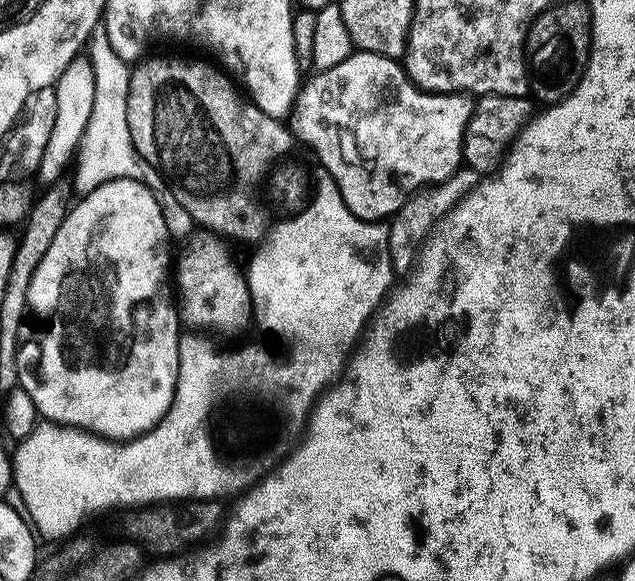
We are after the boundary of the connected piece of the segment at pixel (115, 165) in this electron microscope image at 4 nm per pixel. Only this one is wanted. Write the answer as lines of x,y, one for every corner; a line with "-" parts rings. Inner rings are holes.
106,25
95,27
85,47
89,55
89,63
95,81
95,95
93,96
93,112
89,116
89,124
85,128
83,137
79,141
79,149
74,155
75,182
73,190
82,196
93,192
101,184
112,182
114,178
133,178
145,183
163,209
167,221
167,232
172,239
188,237
187,230
196,229
197,223
191,219
189,212
181,208
180,195
169,185
166,178
155,167
150,166
137,152
133,144
133,136
129,136
129,120
127,119
127,97
131,82
125,82
121,90
111,86
111,53
110,36
-
115,90
115,92
113,92
-
187,234
187,235
186,235

